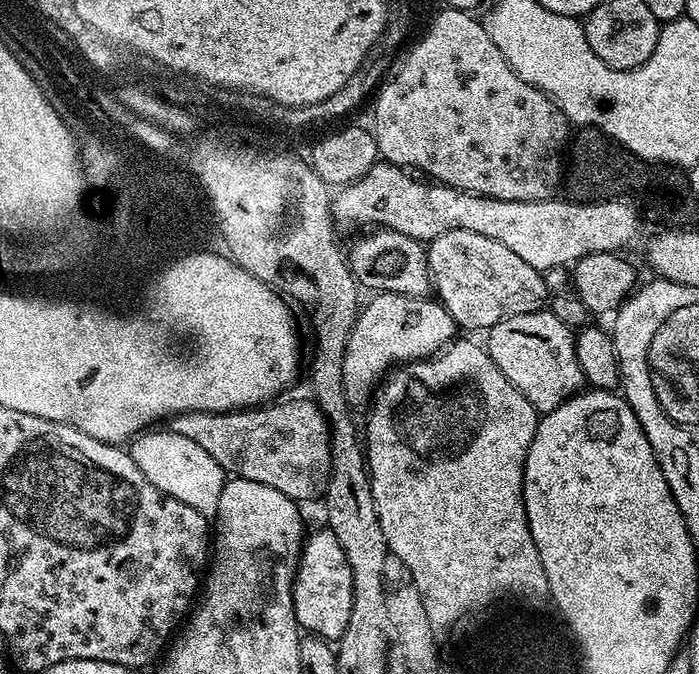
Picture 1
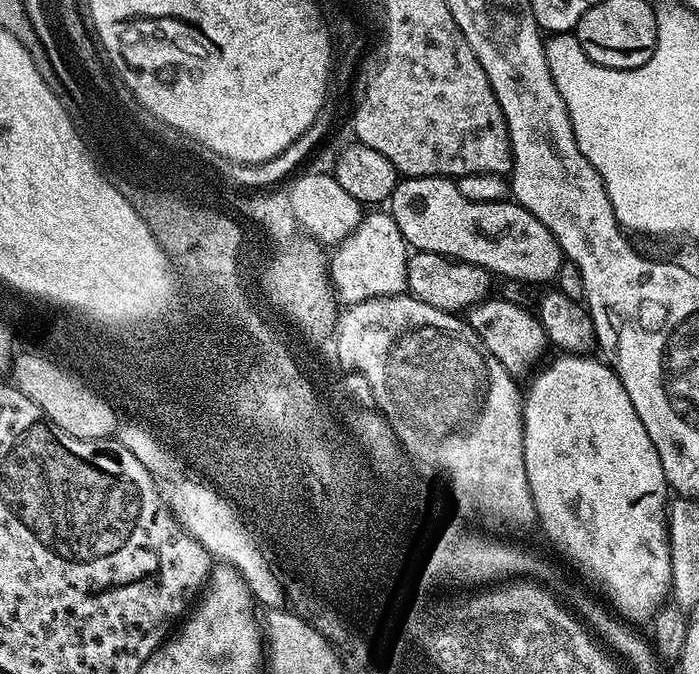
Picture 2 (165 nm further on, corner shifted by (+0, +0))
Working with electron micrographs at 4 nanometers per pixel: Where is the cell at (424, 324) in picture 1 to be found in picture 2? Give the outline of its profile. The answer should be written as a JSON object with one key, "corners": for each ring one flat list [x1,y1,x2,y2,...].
{"corners":[[372,210,359,227,330,256,333,285,345,301,370,300,375,296,398,296,408,287,410,247,399,232,395,220,384,210]]}

